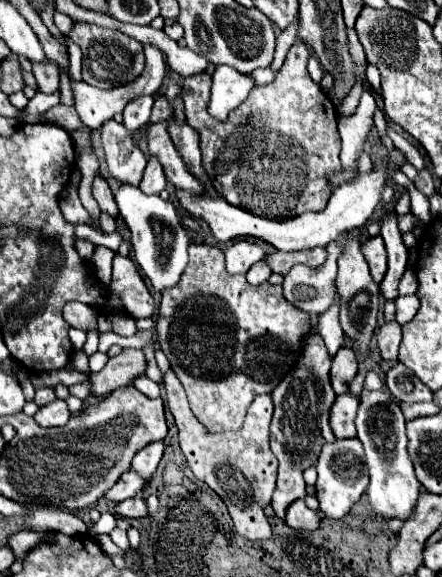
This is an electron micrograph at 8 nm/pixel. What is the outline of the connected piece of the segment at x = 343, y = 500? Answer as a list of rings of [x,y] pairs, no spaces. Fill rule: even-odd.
[[[335,439],[333,443],[327,443],[319,455],[317,471],[319,477],[315,489],[317,489],[319,511],[331,519],[345,517],[367,489],[369,477],[367,477],[367,459],[363,453],[363,445],[359,445],[357,439]]]

